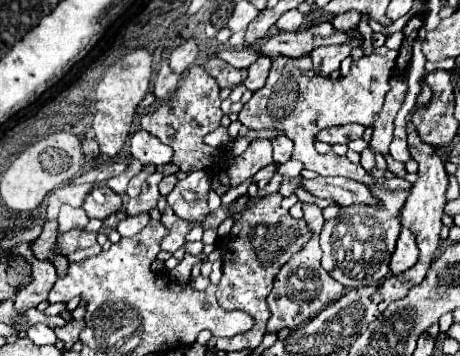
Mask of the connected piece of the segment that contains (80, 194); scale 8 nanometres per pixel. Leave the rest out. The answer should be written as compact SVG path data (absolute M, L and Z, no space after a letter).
M85 183L85 185L65 185L57 191L53 191L49 195L49 205L47 205L47 219L49 219L49 211L57 205L63 205L63 203L69 203L73 207L81 207L83 205L83 199L85 195L93 189L93 185Z

